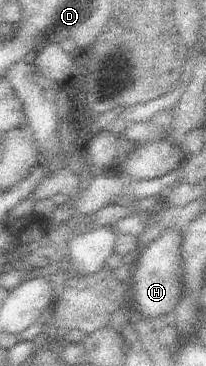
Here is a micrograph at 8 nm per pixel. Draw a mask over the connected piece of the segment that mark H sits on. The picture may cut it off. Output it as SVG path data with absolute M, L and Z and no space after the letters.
M164 229L141 252L132 266L134 273L134 301L136 309L146 315L146 319L158 317L160 321L166 313L174 311L180 293L182 293L182 261L180 261L180 243L182 232L176 229Z

